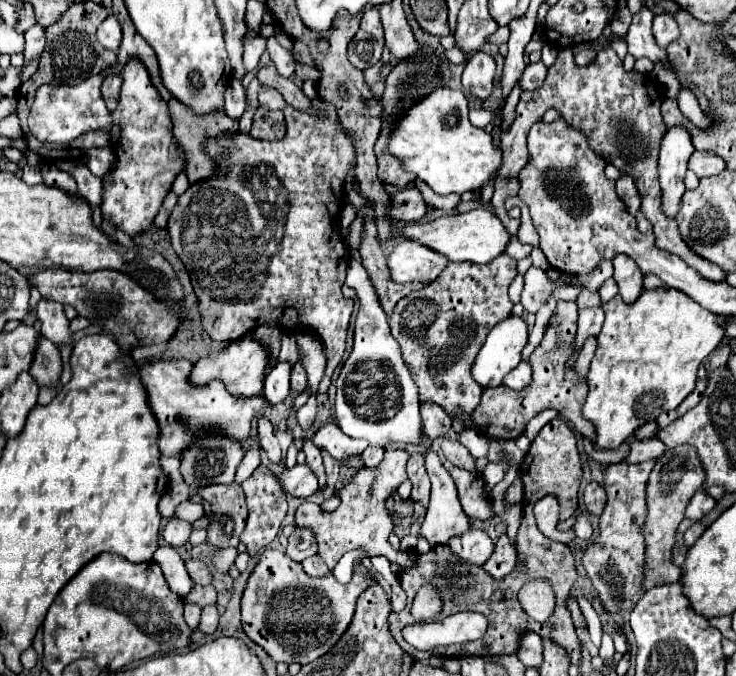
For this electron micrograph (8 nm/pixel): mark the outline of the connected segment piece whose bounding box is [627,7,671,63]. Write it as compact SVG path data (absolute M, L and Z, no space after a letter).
M643 7L633 17L633 23L631 23L629 35L627 35L629 55L633 55L635 59L645 57L651 63L671 63L667 57L667 51L655 43L655 37L651 31L651 21L653 21L653 13L649 7Z

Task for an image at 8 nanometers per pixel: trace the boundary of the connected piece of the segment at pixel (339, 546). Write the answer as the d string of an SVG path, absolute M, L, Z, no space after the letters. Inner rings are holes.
M387 449L383 461L375 467L375 469L361 469L353 481L337 491L337 495L341 497L341 505L337 511L327 513L323 509L317 509L315 503L305 501L297 513L295 513L295 523L299 527L311 527L317 541L319 541L319 557L323 557L323 561L327 563L327 567L335 567L337 561L353 549L367 549L369 557L386 556L388 559L399 564L404 570L409 570L413 566L413 561L409 553L400 553L395 551L388 542L389 534L394 526L387 511L385 511L385 499L391 495L391 491L395 487L399 487L399 483L403 483L407 479L405 473L405 465L407 465L409 455L401 449Z

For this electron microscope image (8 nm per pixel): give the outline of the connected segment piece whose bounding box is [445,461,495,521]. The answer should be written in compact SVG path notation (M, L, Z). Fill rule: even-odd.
M445 461L445 469L453 477L457 491L459 491L459 501L469 519L479 519L479 521L489 521L495 517L493 505L489 495L485 493L485 481L481 475L457 469L453 463Z

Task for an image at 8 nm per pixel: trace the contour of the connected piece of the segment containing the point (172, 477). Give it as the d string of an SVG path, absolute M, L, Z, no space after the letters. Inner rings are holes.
M161 455L160 464L171 484L179 484L184 482L183 477L181 477L180 461L178 458Z

